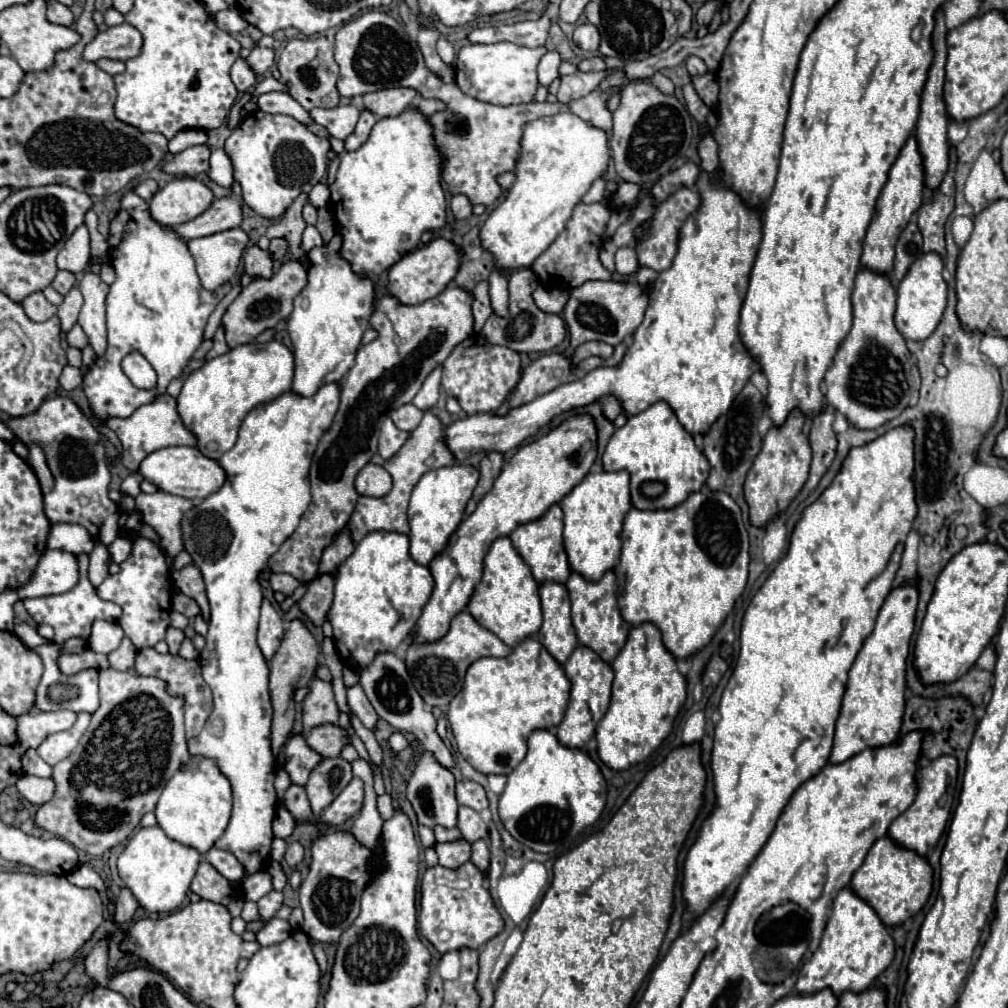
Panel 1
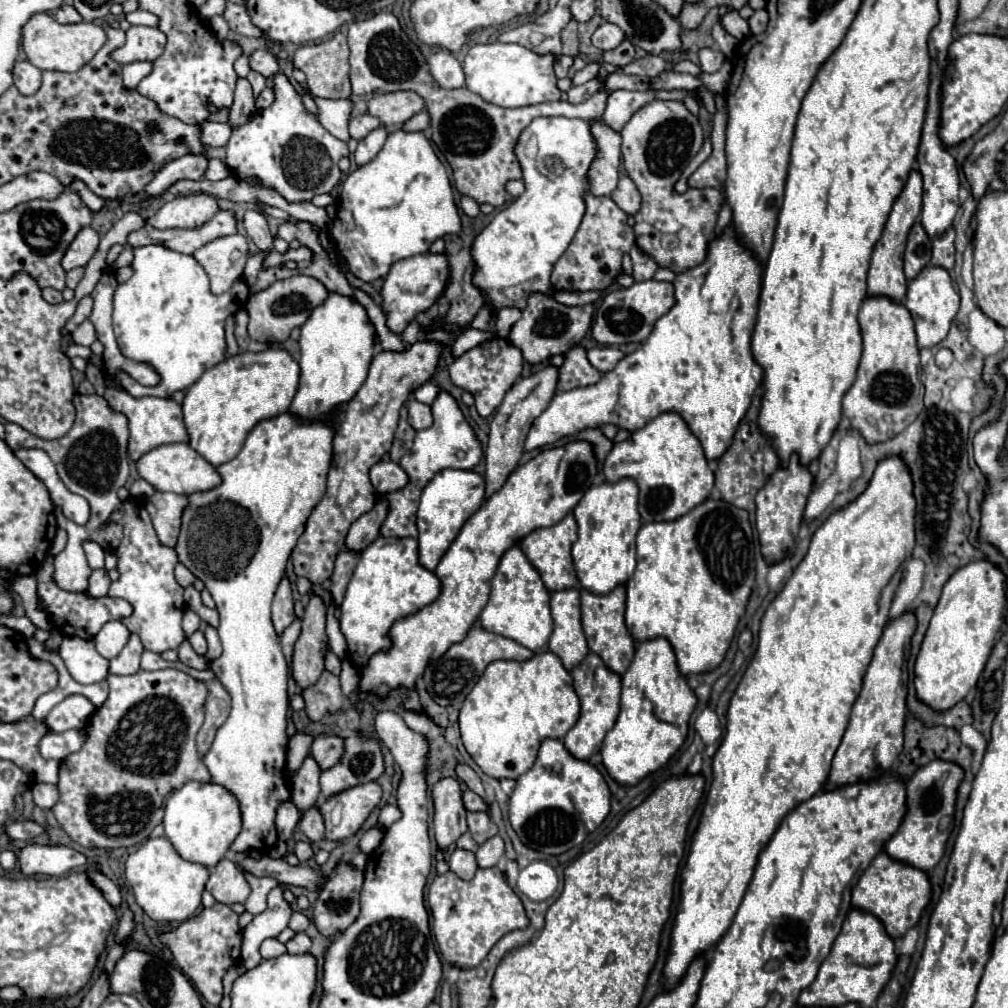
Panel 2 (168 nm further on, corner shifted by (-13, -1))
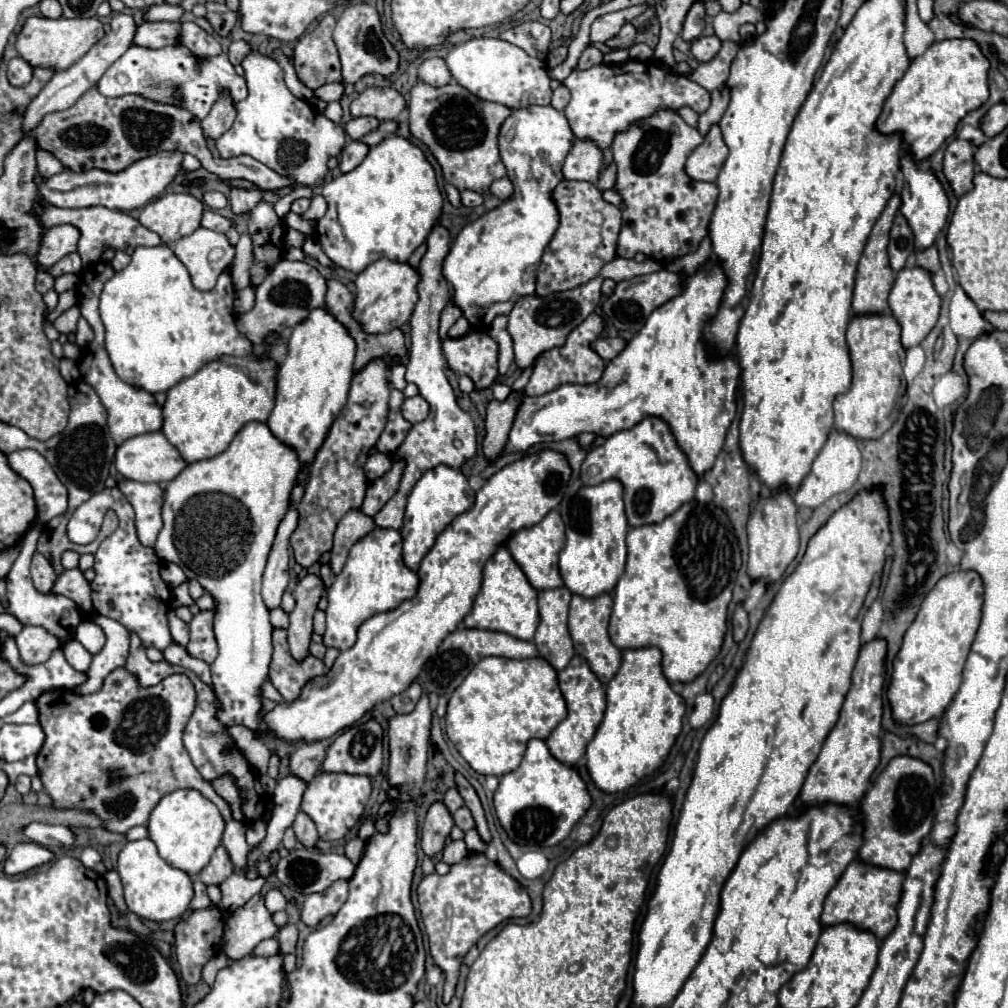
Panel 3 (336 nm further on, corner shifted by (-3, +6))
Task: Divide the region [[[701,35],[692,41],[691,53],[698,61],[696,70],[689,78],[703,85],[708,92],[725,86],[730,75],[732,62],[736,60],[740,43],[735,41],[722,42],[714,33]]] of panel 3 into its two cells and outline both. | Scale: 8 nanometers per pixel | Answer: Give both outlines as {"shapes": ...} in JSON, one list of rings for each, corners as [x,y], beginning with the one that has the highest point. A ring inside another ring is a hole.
{"shapes":[[[[710,33],[711,37],[706,37],[707,34],[701,35],[695,41],[692,41],[691,53],[699,62],[708,62],[720,52],[722,41],[714,33]]],[[[729,40],[722,42],[720,52],[711,61],[699,62],[689,78],[703,85],[708,92],[722,88],[728,80],[732,62],[736,60],[739,48],[739,42]]]]}

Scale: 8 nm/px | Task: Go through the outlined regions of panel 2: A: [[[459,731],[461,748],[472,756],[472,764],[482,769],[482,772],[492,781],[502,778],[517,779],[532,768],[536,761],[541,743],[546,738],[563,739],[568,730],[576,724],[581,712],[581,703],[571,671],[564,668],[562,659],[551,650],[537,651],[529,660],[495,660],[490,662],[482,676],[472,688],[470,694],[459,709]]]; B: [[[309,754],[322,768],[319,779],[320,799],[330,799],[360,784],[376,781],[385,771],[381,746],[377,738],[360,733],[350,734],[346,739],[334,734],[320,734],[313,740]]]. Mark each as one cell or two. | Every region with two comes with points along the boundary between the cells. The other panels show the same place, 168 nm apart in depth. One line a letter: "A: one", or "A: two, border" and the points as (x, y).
A: one
B: two, border (345, 739), (343, 754), (339, 760), (322, 770)

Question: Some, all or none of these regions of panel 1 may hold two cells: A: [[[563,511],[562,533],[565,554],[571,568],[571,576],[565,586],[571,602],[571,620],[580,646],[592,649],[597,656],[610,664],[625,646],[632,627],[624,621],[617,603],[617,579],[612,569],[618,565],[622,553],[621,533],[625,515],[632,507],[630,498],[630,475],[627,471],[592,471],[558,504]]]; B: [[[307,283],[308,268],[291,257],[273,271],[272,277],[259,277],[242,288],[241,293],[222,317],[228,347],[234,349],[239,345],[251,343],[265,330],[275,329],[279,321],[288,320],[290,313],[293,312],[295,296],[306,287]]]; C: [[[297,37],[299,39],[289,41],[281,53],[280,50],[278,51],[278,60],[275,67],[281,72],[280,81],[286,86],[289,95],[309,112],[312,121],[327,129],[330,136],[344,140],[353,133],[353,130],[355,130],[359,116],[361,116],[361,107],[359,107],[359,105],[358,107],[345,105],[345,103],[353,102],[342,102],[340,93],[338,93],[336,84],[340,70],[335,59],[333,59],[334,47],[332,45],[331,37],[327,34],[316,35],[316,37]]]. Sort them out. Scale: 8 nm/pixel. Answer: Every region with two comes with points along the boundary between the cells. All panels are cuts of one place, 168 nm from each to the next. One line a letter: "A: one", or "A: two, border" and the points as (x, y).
A: two, border (611, 570), (608, 570), (599, 579), (586, 579), (577, 572), (572, 572)
B: one
C: two, border (342, 102), (329, 108), (316, 107), (308, 111)

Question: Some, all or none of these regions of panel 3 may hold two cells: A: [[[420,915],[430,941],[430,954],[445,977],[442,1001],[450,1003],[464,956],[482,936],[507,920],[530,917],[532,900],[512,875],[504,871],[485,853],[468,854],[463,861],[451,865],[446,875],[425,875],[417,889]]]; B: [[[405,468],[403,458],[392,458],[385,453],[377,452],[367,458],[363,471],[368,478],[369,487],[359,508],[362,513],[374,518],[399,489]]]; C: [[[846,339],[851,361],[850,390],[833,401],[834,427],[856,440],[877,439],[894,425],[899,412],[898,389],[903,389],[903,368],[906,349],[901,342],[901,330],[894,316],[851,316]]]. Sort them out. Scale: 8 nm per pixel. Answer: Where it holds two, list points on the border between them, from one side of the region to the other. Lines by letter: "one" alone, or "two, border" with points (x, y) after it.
A: one
B: two, border (393, 458), (391, 466), (387, 471), (369, 482)
C: one

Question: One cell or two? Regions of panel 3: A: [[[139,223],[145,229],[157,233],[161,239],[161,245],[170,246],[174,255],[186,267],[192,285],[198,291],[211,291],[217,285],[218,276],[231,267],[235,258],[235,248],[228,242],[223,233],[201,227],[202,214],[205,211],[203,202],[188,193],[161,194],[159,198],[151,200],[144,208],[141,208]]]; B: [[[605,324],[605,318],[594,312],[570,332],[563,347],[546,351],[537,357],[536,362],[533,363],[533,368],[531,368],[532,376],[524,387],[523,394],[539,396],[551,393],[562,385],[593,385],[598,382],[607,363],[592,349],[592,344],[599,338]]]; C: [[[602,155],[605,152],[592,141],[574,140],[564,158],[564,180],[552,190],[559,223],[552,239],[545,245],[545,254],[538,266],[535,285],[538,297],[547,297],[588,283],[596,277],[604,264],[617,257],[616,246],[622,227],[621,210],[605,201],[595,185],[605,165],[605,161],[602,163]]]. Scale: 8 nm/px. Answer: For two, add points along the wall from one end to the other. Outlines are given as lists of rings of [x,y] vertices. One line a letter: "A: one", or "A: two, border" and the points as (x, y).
A: two, border (200, 227), (198, 226), (190, 234), (174, 240), (170, 245)
B: one
C: two, border (564, 180), (586, 180), (594, 184)

